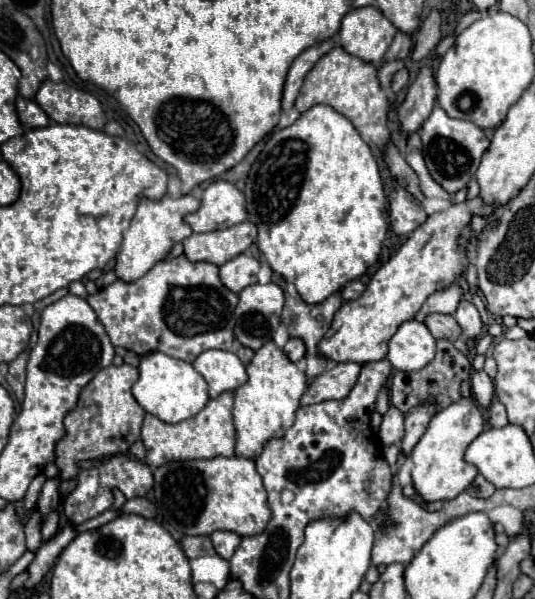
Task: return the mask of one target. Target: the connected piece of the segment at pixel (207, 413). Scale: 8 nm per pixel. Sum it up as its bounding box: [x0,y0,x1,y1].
[141,392,235,466]

